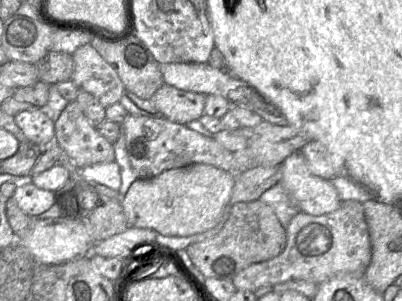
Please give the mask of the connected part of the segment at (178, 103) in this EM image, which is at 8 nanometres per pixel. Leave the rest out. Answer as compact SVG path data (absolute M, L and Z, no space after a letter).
M163 83L150 100L162 117L185 125L204 114L206 95Z

